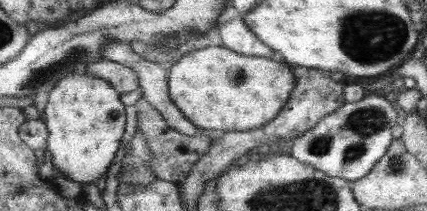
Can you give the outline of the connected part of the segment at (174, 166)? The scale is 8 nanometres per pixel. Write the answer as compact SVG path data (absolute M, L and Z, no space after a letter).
M152 107L146 111L137 112L137 129L145 135L148 149L151 151L151 157L153 157L147 166L158 179L175 184L186 179L192 166L199 161L200 157L208 153L214 141L214 136L210 136L210 134L184 135L176 131L168 125L160 112L157 109L152 109Z

